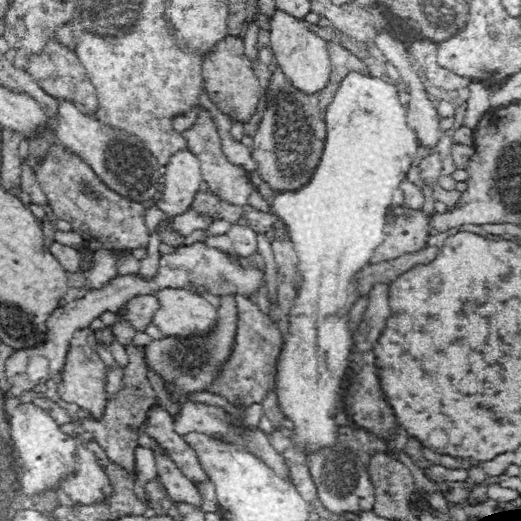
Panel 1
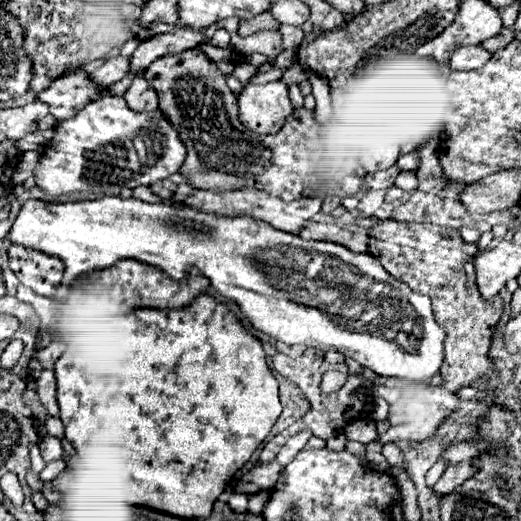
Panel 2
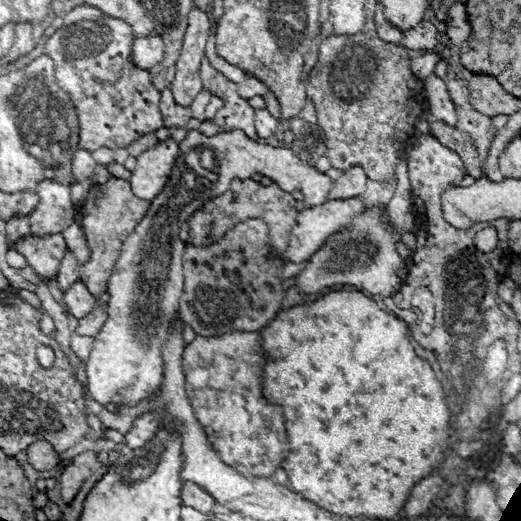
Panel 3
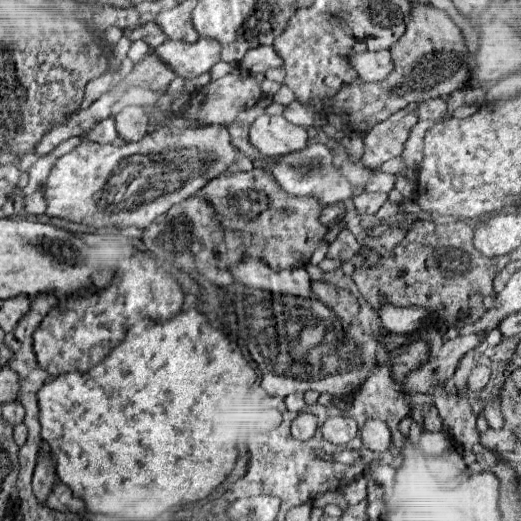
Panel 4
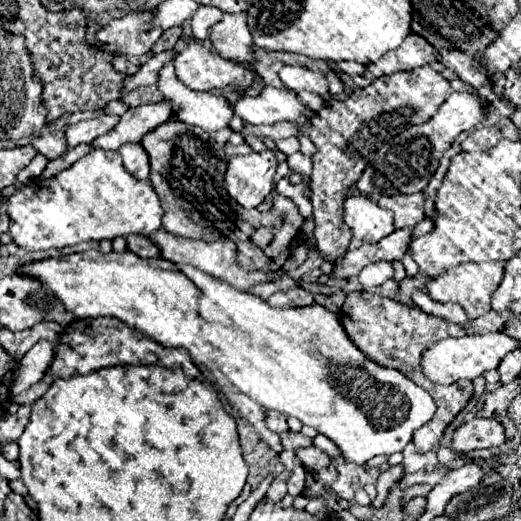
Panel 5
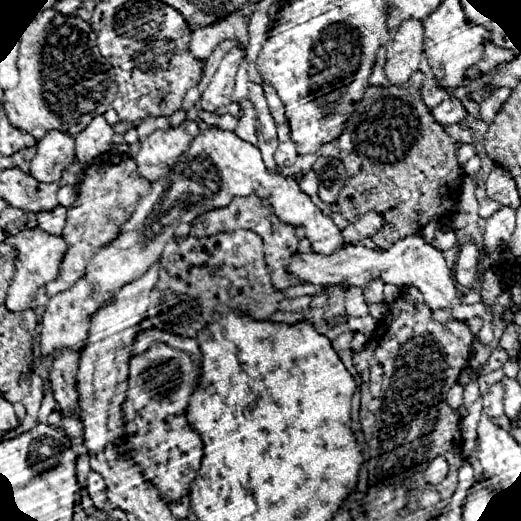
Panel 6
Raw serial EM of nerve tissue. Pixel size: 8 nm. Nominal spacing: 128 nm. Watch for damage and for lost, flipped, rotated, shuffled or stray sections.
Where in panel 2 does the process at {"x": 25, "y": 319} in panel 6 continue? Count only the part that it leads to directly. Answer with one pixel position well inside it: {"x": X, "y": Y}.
{"x": 62, "y": 32}

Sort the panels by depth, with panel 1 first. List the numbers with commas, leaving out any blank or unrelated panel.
1, 5, 2, 4, 3, 6

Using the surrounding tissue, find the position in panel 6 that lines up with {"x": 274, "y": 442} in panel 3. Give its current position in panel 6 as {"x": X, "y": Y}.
{"x": 195, "y": 461}

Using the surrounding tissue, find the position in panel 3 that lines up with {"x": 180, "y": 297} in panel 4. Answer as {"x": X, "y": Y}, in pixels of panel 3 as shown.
{"x": 268, "y": 336}

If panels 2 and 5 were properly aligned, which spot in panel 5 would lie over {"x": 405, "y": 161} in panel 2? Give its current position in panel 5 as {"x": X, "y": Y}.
{"x": 395, "y": 238}

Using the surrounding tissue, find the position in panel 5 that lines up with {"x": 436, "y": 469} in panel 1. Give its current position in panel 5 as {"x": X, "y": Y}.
{"x": 22, "y": 397}

